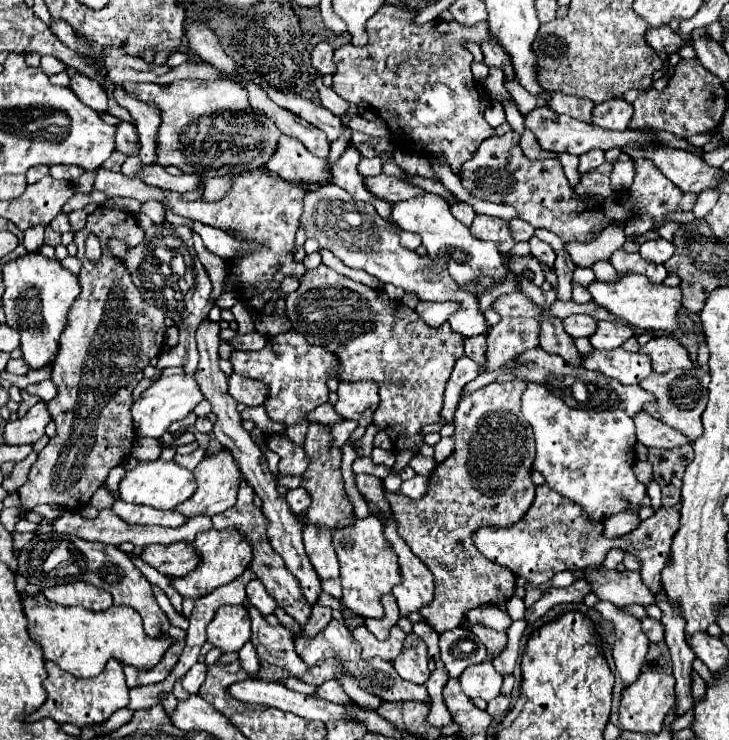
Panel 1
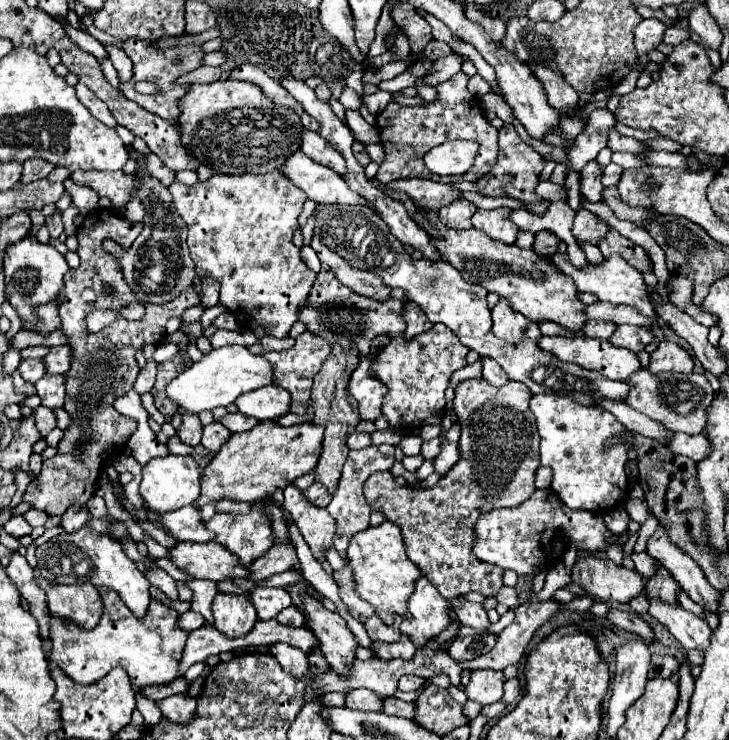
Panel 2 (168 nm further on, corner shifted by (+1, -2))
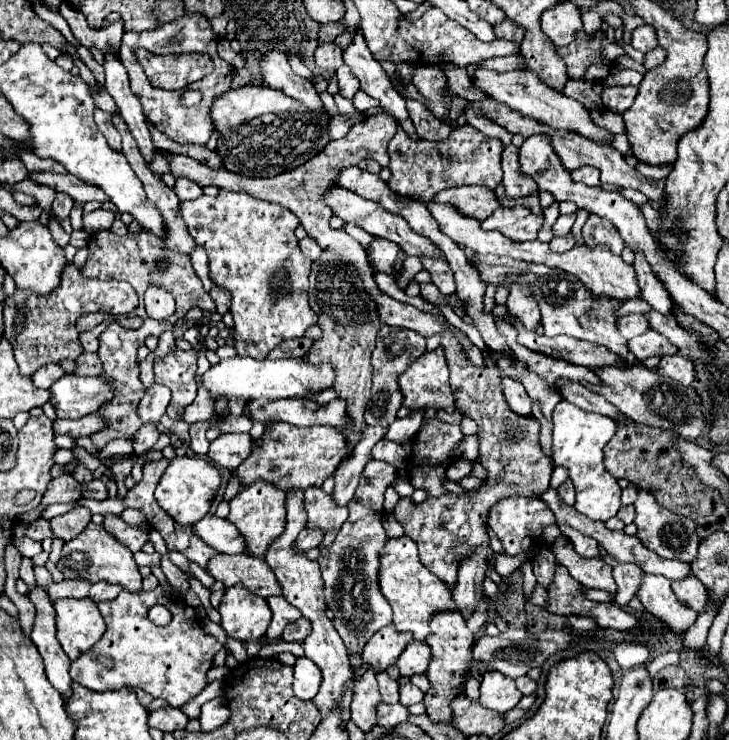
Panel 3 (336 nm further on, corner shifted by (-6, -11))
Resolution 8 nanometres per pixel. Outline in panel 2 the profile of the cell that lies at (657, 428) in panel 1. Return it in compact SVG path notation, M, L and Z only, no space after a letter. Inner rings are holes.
M675 432L669 442L667 442L667 448L673 452L673 454L681 454L681 456L689 456L693 458L695 462L699 462L699 458L707 456L707 438L703 438L703 434L695 434L695 436L689 436L689 434L681 434L681 432Z

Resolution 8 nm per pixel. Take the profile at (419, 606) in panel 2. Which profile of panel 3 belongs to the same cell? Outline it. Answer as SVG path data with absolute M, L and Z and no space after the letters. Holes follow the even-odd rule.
M454 611L434 615L434 619L430 621L430 629L432 629L432 635L426 639L426 643L430 645L434 659L430 661L428 671L424 673L432 685L432 689L424 695L426 715L434 723L452 723L454 713L450 709L450 703L464 691L462 685L468 681L466 671L470 671L470 667L474 663L472 647L474 647L476 639L474 639L474 633L466 627L464 617L460 613L454 613Z

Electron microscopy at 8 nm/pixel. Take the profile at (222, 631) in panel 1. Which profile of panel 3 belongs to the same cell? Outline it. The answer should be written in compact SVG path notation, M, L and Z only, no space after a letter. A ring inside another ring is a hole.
M234 585L224 591L220 601L224 631L238 641L252 641L266 633L272 611L266 599L252 595L246 587Z

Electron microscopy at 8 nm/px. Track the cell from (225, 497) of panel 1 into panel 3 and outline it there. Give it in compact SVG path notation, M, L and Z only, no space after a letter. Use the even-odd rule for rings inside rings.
M276 423L268 429L260 443L254 445L254 451L238 471L232 475L240 477L242 485L250 485L256 479L264 479L280 487L282 491L290 489L308 489L322 487L326 477L332 477L340 461L348 455L348 443L344 433L338 427L314 425L314 427L294 427L290 423Z

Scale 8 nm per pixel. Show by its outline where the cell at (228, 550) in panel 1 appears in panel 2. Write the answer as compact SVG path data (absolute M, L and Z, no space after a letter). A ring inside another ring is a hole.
M257 502L249 514L215 514L207 530L215 534L215 542L237 556L241 566L249 566L273 546L269 518Z

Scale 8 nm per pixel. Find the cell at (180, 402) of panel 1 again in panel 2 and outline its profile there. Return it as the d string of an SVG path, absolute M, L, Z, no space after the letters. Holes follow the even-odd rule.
M223 346L211 350L191 368L181 372L167 384L167 398L175 402L181 410L199 414L203 410L213 410L217 406L227 406L237 400L243 392L271 384L271 364L263 356L251 354L245 346Z

